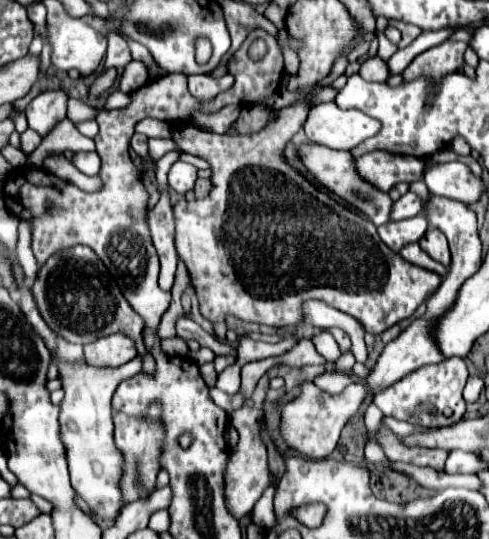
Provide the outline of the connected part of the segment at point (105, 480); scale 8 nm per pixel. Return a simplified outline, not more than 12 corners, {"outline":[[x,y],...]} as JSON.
{"outline":[[62,363],[74,491],[100,517],[122,509],[110,399],[142,371]]}

